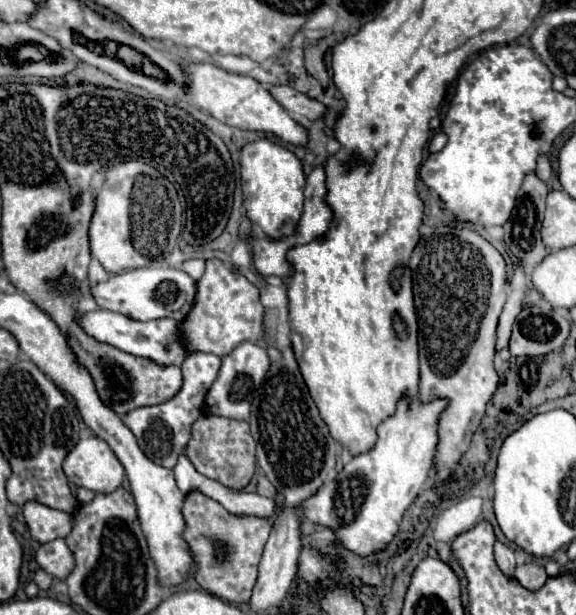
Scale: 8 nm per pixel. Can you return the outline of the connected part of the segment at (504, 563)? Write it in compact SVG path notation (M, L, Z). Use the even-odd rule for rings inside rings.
M501 541L495 543L495 561L497 561L497 567L501 569L501 573L509 579L513 579L513 571L515 571L515 555L513 551L503 545Z

